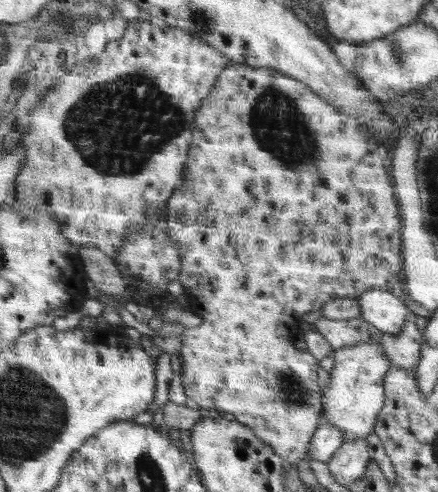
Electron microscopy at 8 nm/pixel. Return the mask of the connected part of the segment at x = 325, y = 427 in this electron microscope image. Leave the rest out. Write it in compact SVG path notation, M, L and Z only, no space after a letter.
M323 416L318 430L314 432L314 436L310 440L308 454L313 460L327 463L343 442L342 430L330 424L328 420L324 420Z

